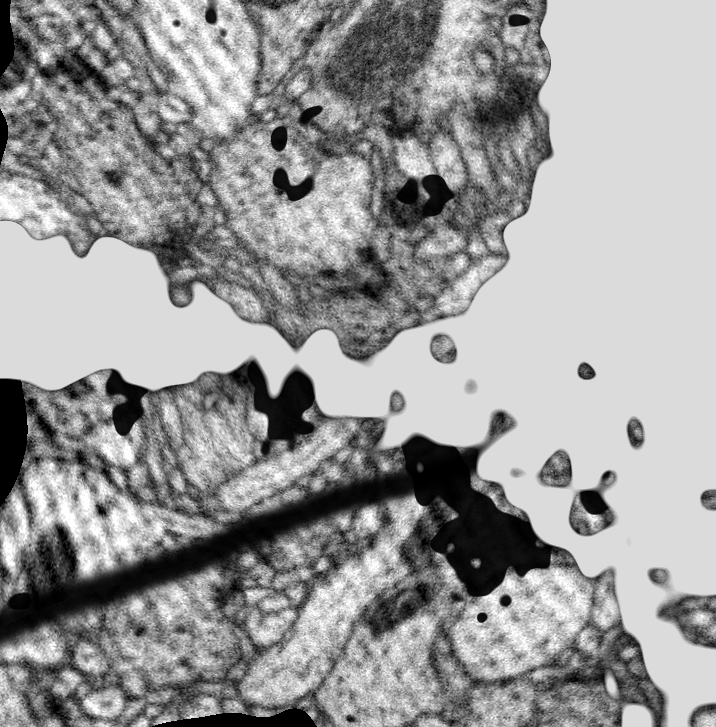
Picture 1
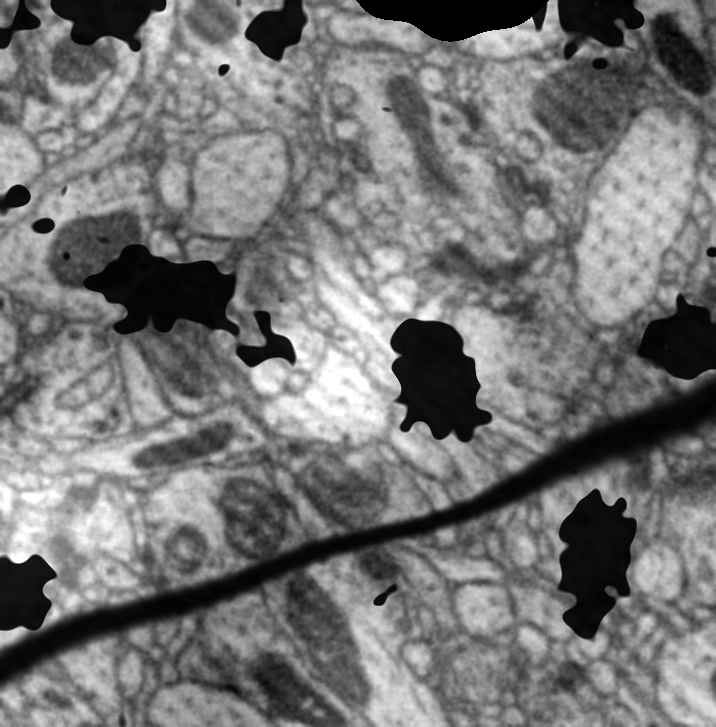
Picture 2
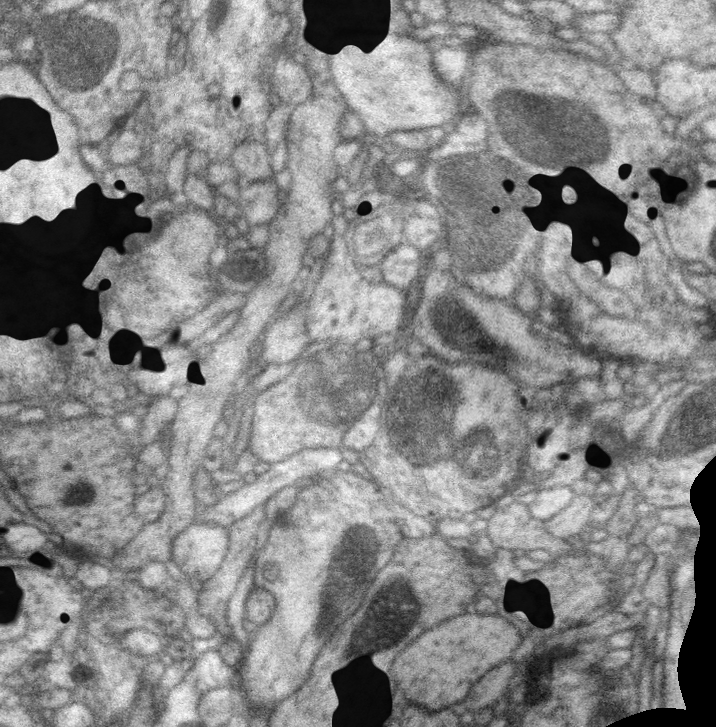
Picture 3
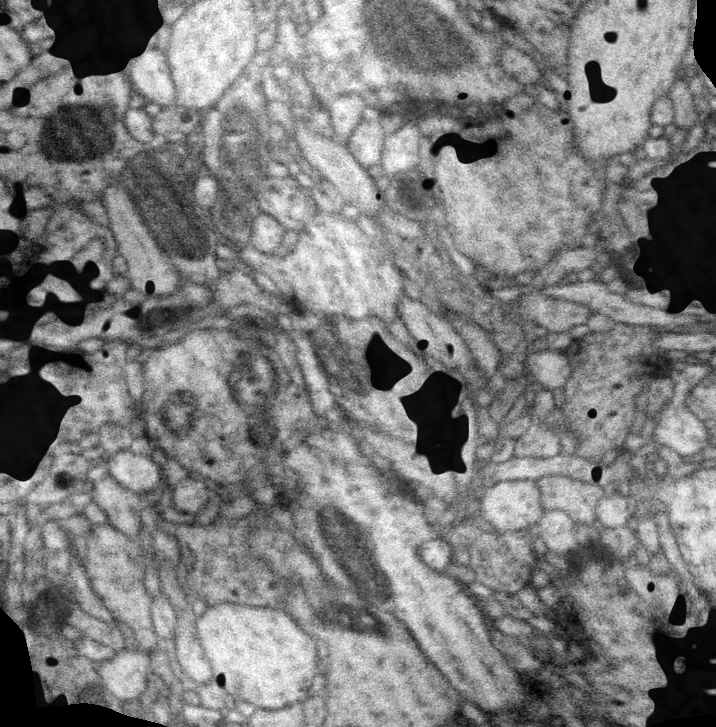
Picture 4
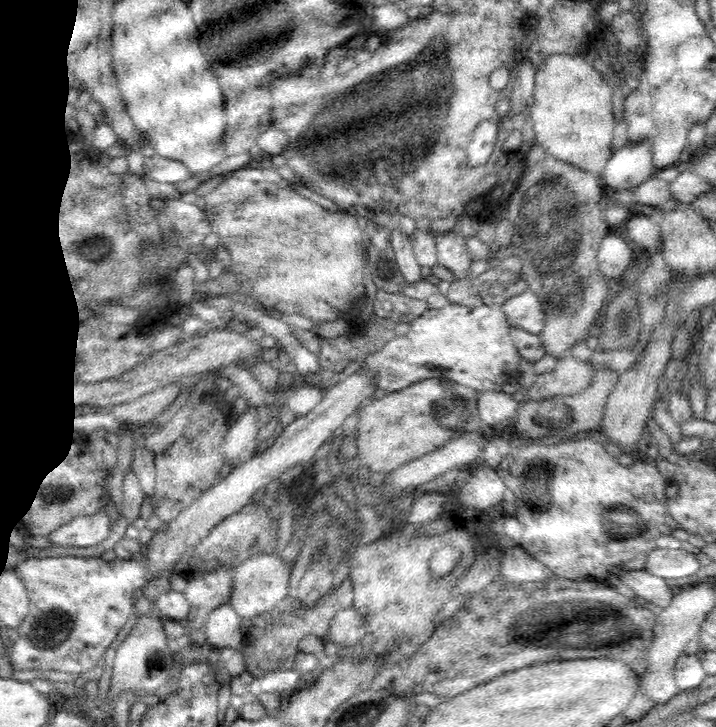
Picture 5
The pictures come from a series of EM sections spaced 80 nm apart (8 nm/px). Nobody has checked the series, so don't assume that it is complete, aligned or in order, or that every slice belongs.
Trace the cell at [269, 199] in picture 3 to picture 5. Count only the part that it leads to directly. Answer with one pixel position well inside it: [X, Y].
[424, 246]

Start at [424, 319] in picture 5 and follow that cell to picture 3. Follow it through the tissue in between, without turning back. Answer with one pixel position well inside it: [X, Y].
[342, 305]

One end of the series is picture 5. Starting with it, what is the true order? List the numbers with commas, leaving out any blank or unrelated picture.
5, 1, 4, 2, 3

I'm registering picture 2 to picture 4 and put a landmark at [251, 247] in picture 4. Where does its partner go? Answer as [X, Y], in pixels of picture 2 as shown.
[253, 388]

